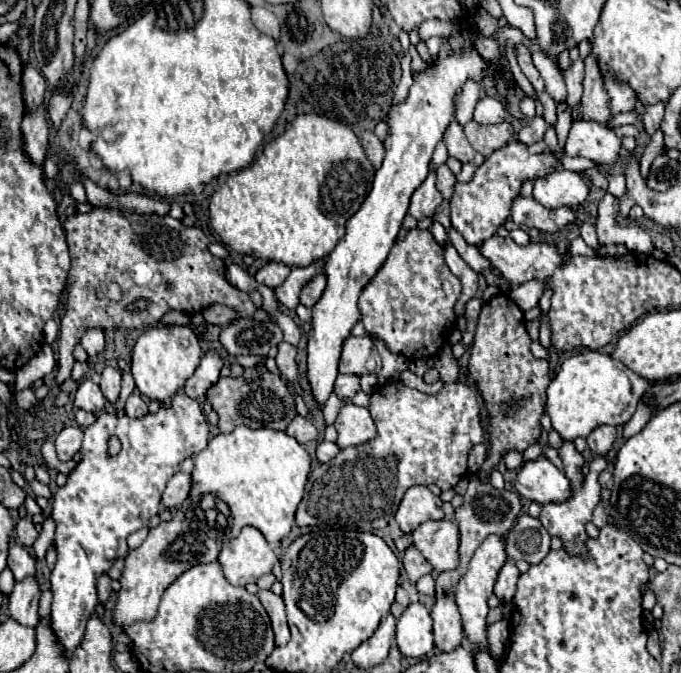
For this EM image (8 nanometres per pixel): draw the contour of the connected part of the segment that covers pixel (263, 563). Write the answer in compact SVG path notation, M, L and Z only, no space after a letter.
M246 525L236 539L226 541L218 555L224 577L232 585L256 583L258 577L272 571L276 559L276 553L262 533L250 525Z

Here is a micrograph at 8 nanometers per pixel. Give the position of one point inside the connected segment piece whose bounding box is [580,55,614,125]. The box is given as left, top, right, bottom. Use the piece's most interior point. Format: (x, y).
(595, 102)

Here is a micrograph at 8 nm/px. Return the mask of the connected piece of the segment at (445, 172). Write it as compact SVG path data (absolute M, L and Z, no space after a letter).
M440 165L438 171L436 171L436 187L438 187L438 191L442 193L444 199L450 199L452 197L454 183L456 183L454 173L446 165Z

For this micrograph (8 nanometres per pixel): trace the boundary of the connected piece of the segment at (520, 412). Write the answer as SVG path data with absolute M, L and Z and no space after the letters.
M498 293L484 303L474 333L474 343L470 347L470 361L466 365L468 383L480 391L490 415L490 455L480 469L484 481L488 481L490 471L508 449L524 451L540 437L540 415L546 403L550 367L546 359L532 357L530 343L532 341L524 327L524 313L508 295Z

